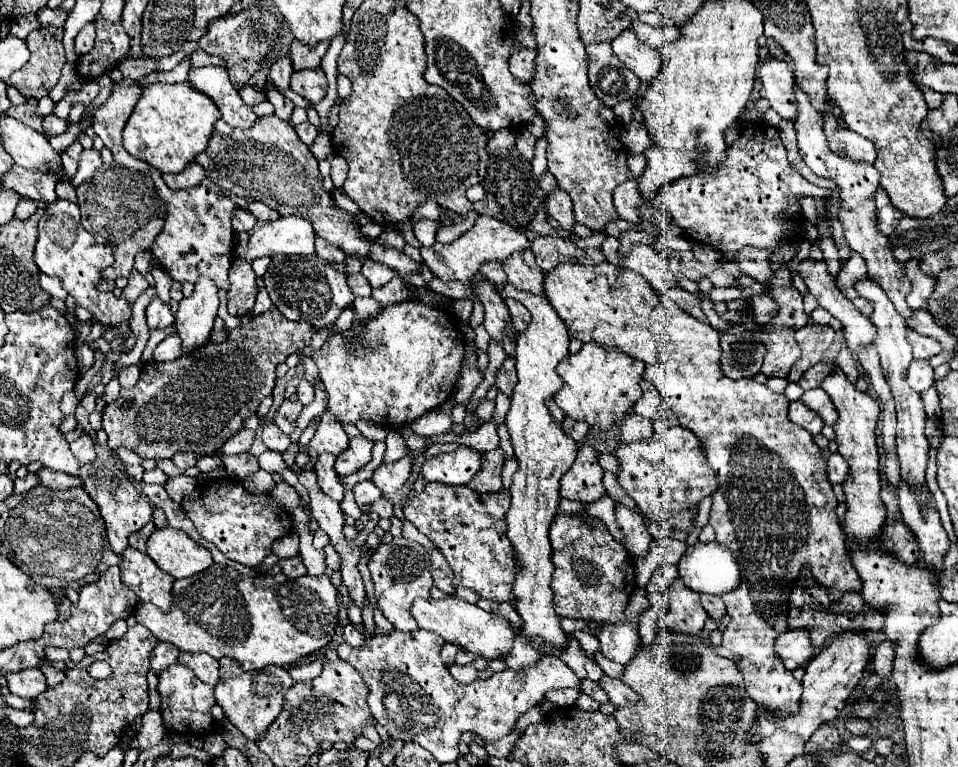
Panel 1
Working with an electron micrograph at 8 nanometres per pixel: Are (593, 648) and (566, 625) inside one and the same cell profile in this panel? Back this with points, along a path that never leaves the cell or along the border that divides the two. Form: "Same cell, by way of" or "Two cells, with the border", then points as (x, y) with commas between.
Two cells, with the border (569, 635), (570, 633), (573, 633), (575, 630), (586, 630), (587, 632), (593, 633), (594, 635), (598, 636)

